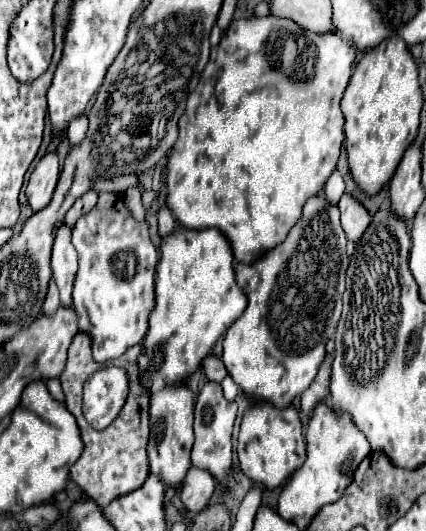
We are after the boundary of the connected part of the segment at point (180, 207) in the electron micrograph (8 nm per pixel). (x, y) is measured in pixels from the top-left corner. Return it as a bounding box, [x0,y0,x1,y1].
[166,16,356,262]

